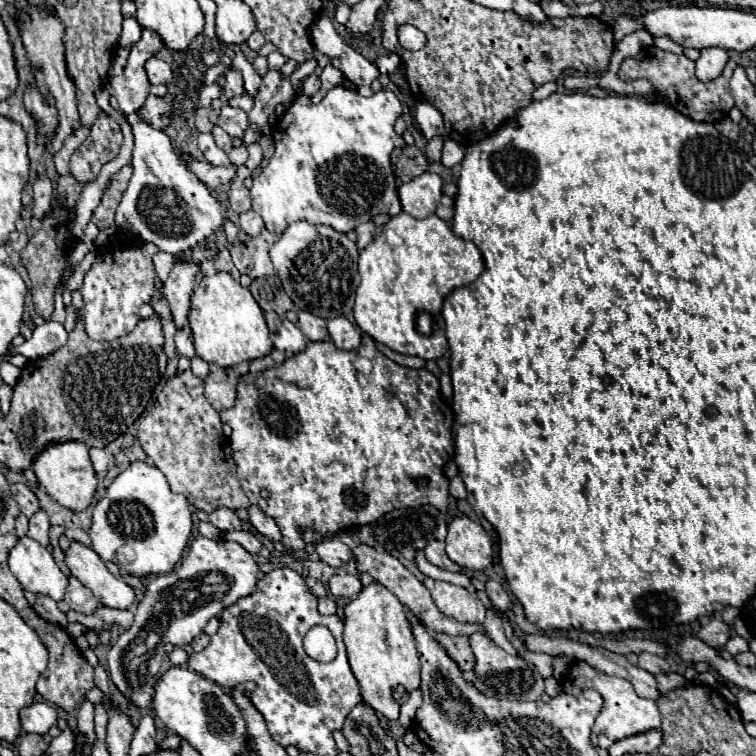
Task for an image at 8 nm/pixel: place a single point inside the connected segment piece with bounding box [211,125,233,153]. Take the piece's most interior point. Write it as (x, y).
(222, 139)

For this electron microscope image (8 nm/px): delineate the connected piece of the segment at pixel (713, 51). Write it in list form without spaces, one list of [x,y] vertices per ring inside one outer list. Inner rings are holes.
[[[709,47],[701,49],[701,57],[695,61],[697,63],[697,77],[701,81],[711,81],[721,75],[723,67],[729,61],[729,53],[723,47]]]

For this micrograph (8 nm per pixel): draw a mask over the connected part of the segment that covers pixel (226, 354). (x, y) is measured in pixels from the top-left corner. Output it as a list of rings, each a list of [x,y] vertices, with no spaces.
[[[215,273],[213,277],[201,279],[191,295],[189,325],[197,355],[219,367],[233,367],[243,361],[265,357],[273,351],[263,311],[259,311],[249,289],[241,287],[229,273]]]

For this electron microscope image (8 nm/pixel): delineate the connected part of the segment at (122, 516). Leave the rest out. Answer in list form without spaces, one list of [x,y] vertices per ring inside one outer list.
[[[143,461],[131,463],[115,481],[107,487],[105,497],[93,509],[93,525],[89,529],[93,551],[101,555],[103,561],[113,561],[119,565],[121,573],[149,575],[149,573],[169,573],[177,561],[181,561],[187,541],[191,537],[191,511],[183,495],[169,489],[167,477],[155,467]]]

